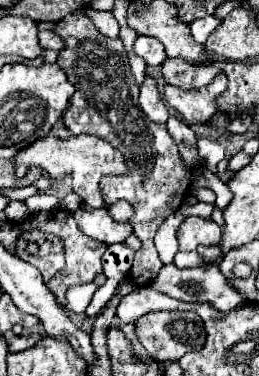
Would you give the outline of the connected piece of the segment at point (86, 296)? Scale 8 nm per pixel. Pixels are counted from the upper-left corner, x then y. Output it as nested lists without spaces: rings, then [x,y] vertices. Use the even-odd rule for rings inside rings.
[[[82,284],[78,288],[70,288],[70,292],[66,292],[68,294],[66,296],[66,310],[84,312],[96,290],[98,290],[96,284]]]

